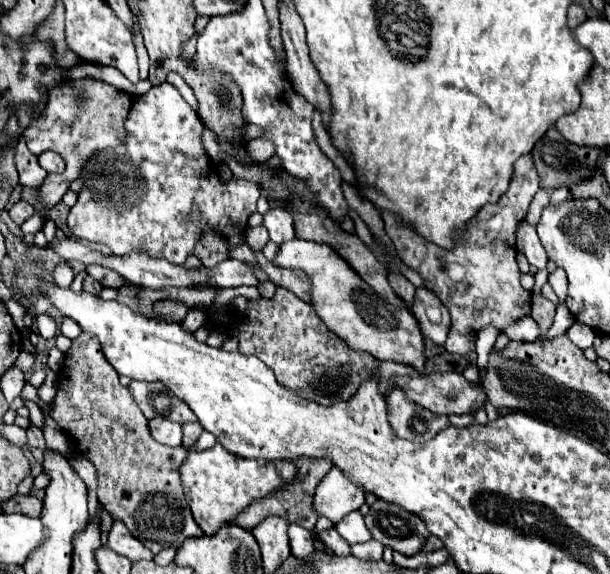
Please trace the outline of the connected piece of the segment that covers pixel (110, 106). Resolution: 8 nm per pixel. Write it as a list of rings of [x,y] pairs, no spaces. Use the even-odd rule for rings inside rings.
[[[85,78],[85,80],[77,80],[75,84],[71,84],[67,88],[57,86],[51,90],[45,116],[39,122],[37,120],[31,122],[27,126],[27,130],[23,132],[27,148],[33,154],[41,154],[45,150],[55,150],[67,162],[65,172],[61,172],[57,178],[45,178],[45,182],[39,188],[37,200],[43,206],[43,208],[39,208],[43,220],[49,218],[49,208],[53,208],[63,198],[63,194],[69,190],[67,182],[77,180],[81,176],[83,166],[89,160],[89,156],[93,156],[97,150],[123,144],[123,138],[127,136],[127,132],[123,128],[123,120],[129,114],[129,106],[131,106],[131,100],[127,94],[119,92],[115,86],[105,84],[101,80]],[[81,92],[85,96],[85,104],[79,104],[79,100],[75,98],[75,94],[81,96]]]

